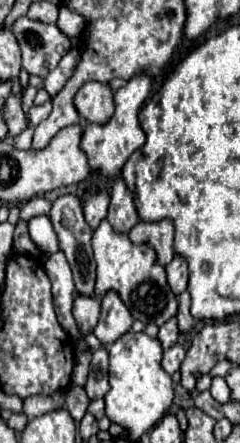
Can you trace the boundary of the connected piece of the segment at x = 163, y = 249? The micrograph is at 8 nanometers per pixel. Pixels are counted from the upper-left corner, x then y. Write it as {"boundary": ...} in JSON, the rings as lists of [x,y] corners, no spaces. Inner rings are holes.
{"boundary":[[[168,218],[158,222],[138,222],[128,232],[128,236],[132,242],[152,244],[162,266],[166,266],[174,258],[174,224]]]}

